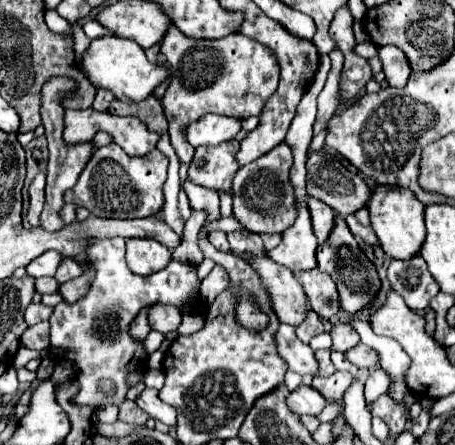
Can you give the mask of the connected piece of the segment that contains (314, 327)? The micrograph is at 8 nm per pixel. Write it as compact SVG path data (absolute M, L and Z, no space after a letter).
M309 312L307 320L297 328L297 336L299 336L299 340L301 340L301 342L309 344L309 340L311 340L313 336L321 334L323 330L325 330L325 326L323 326L323 322L319 320L319 316L317 316L315 312Z

